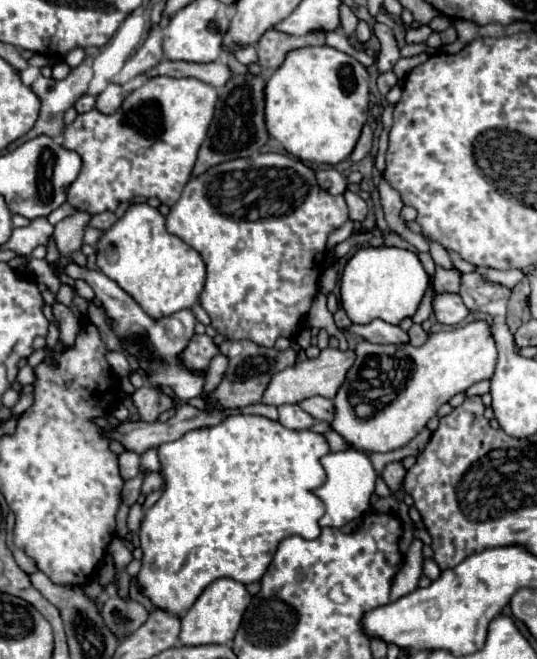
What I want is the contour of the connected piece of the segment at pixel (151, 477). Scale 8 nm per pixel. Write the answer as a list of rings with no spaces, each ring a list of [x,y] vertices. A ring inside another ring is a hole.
[[[152,471],[152,473],[148,473],[148,475],[146,475],[146,479],[144,479],[142,493],[144,493],[144,495],[148,495],[148,493],[152,493],[152,491],[160,491],[160,489],[162,489],[162,485],[164,485],[162,473]]]

